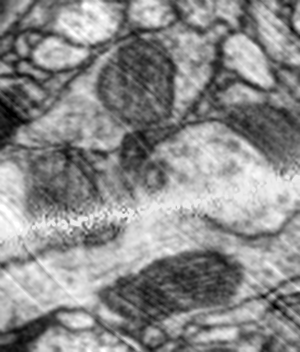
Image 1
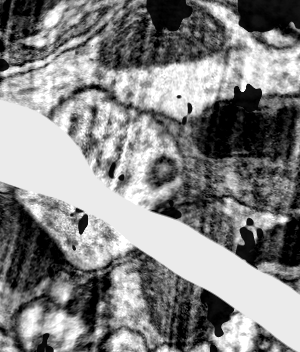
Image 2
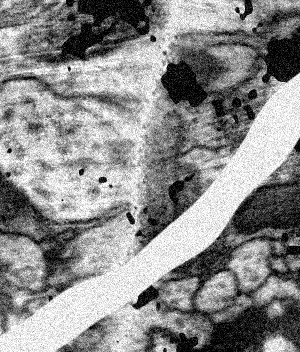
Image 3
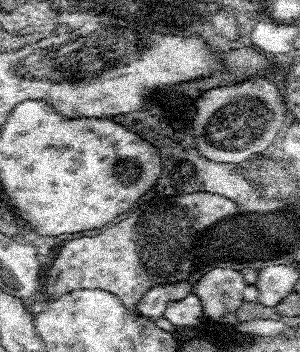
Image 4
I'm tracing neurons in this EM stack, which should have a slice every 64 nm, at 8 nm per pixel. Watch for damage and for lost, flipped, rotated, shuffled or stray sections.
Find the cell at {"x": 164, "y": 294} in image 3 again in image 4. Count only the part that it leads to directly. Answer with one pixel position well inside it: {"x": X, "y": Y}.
{"x": 152, "y": 306}

